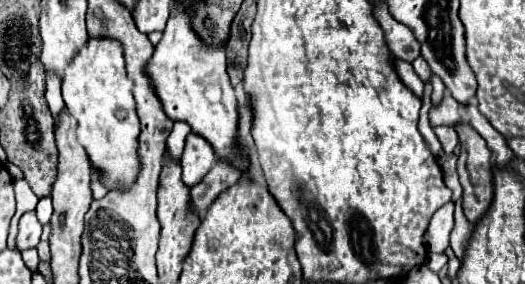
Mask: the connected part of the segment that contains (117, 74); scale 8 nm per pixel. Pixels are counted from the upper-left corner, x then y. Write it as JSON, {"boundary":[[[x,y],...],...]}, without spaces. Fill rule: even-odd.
{"boundary":[[[90,38],[86,48],[82,48],[78,52],[78,58],[74,58],[74,62],[70,62],[66,66],[64,80],[62,80],[62,96],[64,96],[68,112],[78,120],[78,140],[86,148],[94,170],[98,170],[100,182],[108,190],[114,190],[114,188],[128,190],[136,182],[136,178],[142,170],[142,162],[140,162],[140,156],[138,156],[140,122],[138,122],[138,116],[136,116],[132,82],[126,76],[126,68],[124,68],[122,46],[114,40],[110,40],[110,38]]]}

